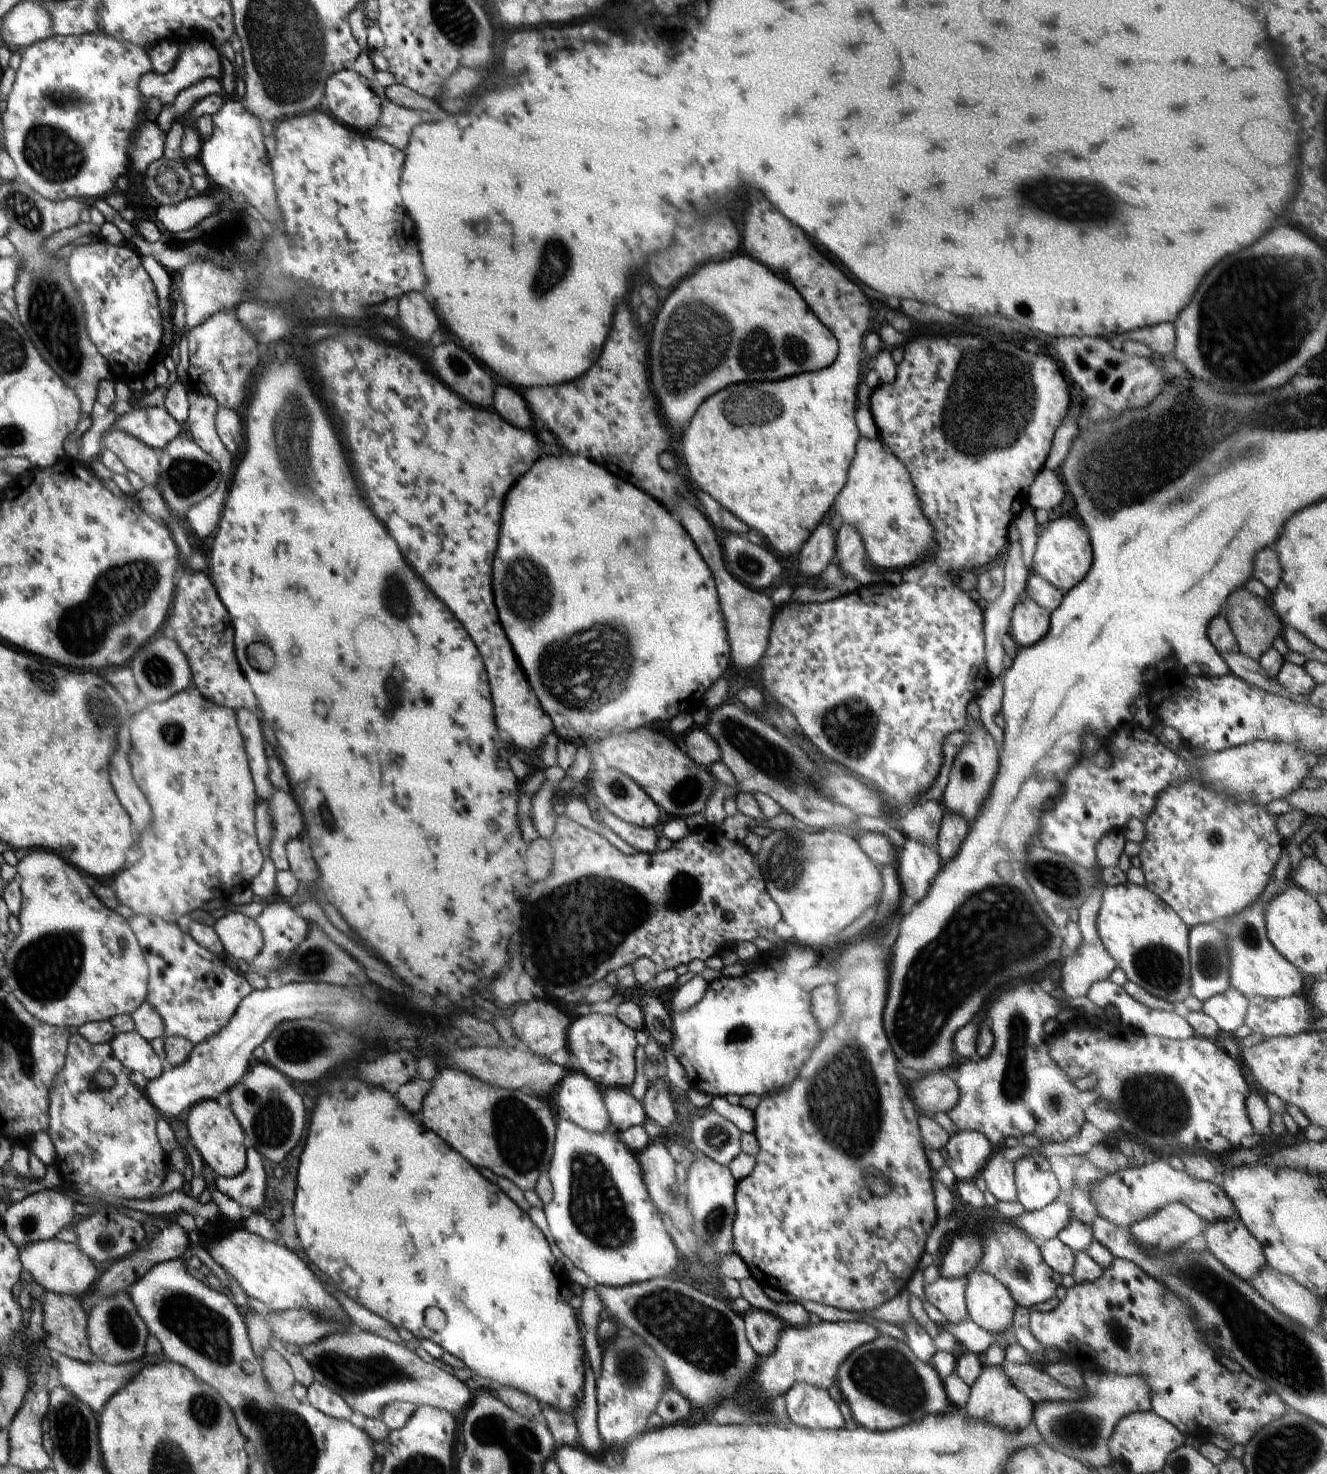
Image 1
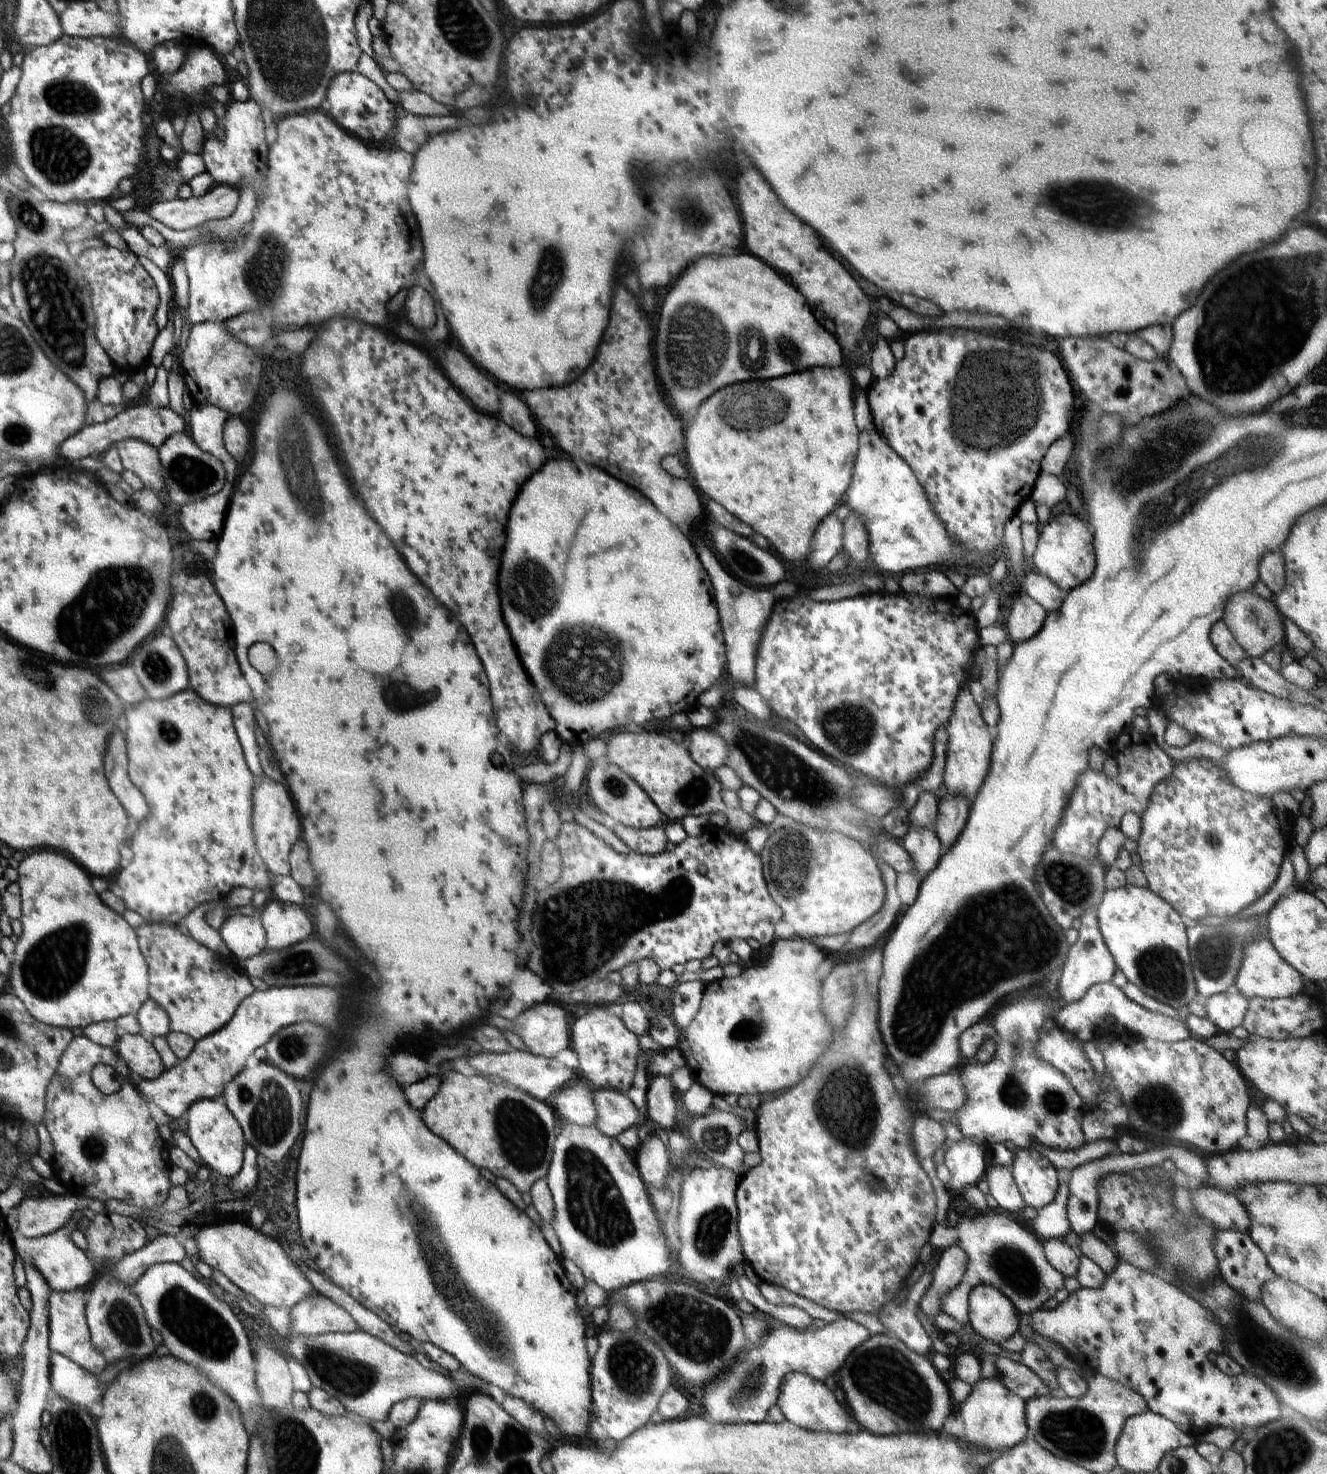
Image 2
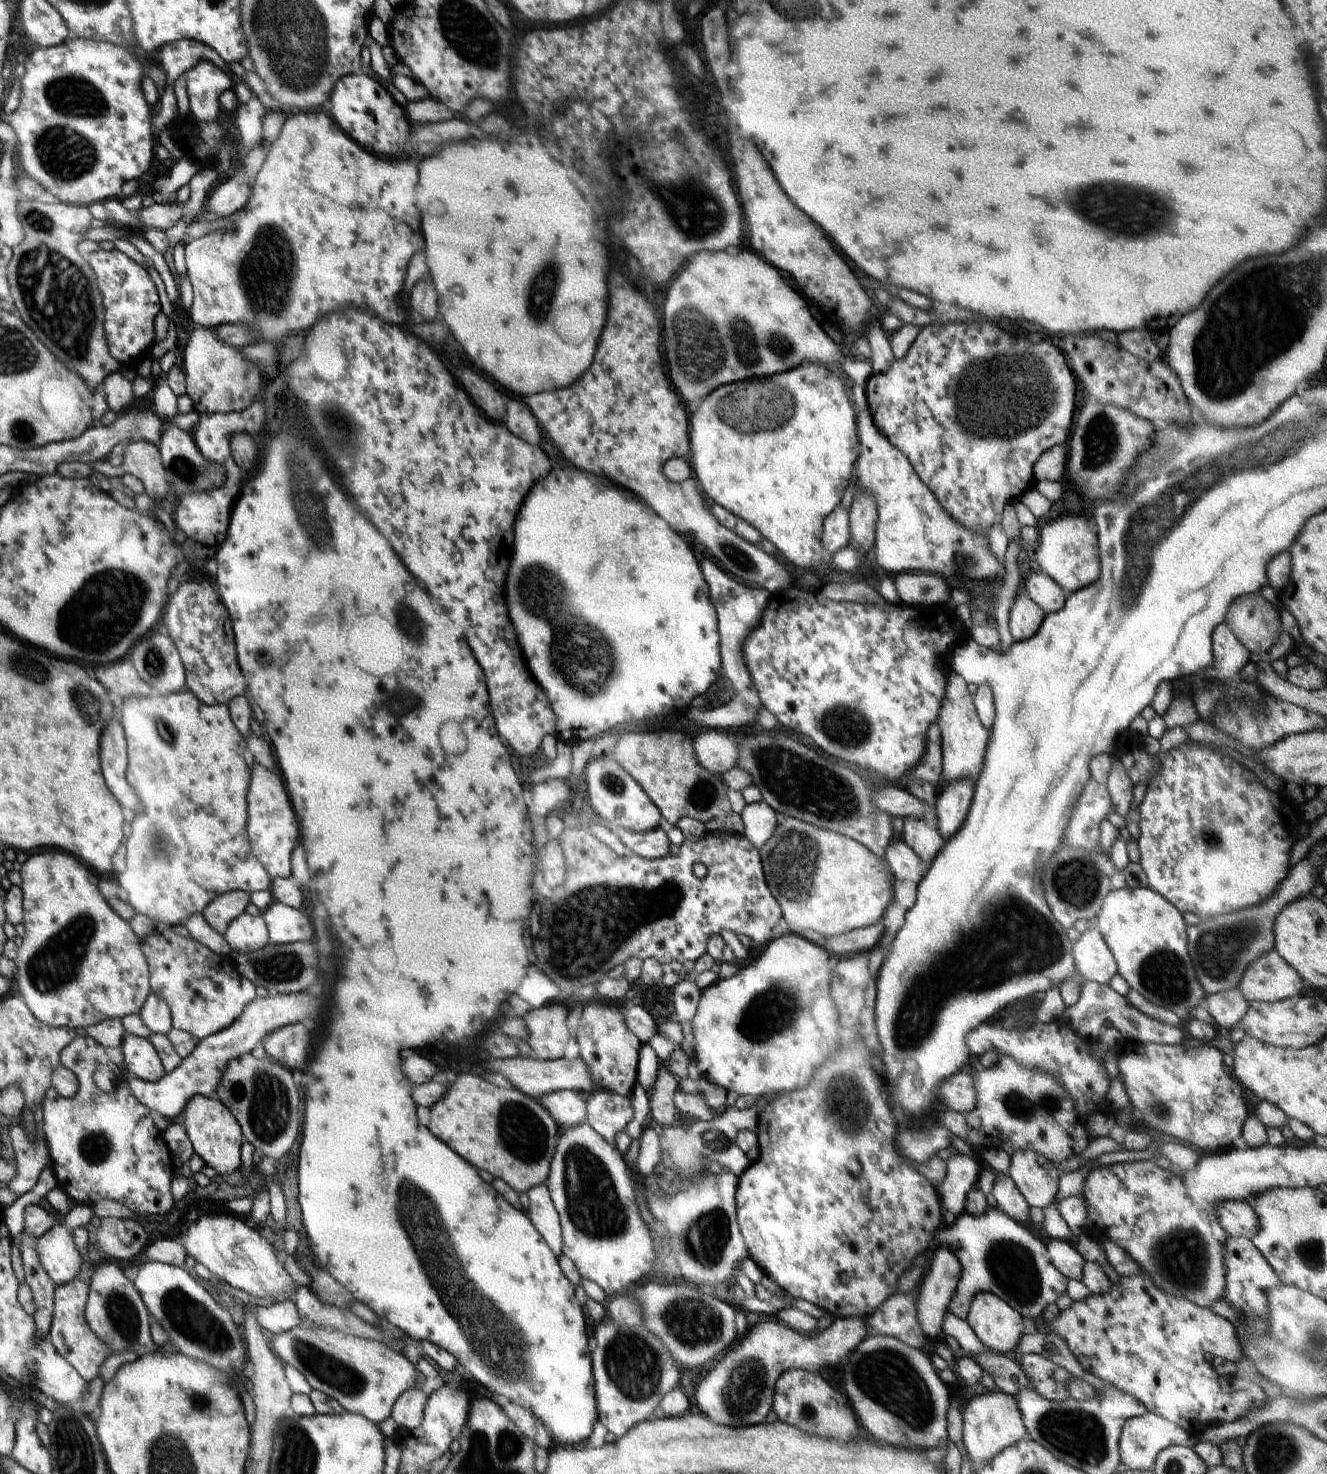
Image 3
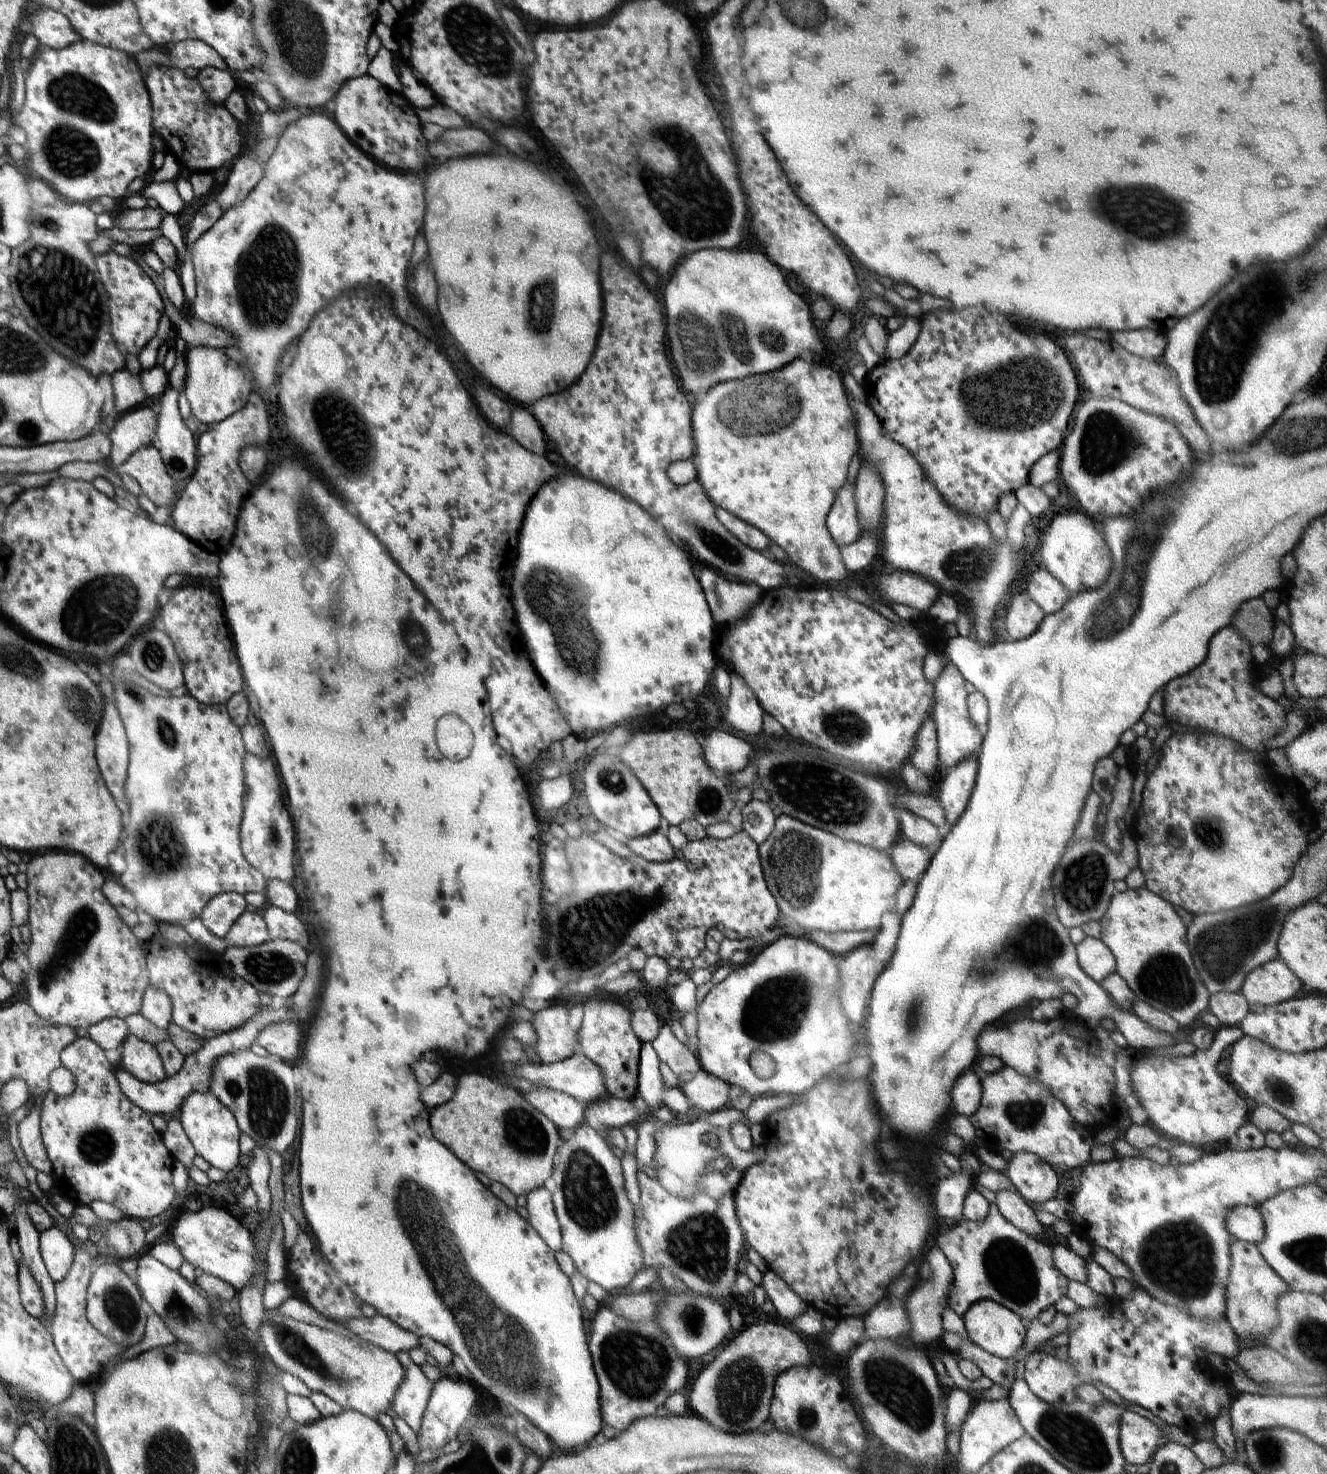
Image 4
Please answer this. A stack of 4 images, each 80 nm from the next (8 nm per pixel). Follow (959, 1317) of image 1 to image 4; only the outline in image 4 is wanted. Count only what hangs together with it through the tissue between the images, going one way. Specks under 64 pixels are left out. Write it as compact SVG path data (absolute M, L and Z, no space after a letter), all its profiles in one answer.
M995 1203L989 1205L988 1216L983 1221L964 1220L950 1230L940 1230L936 1242L953 1268L953 1287L948 1291L947 1306L958 1316L963 1317L968 1308L979 1300L990 1299L1015 1312L1025 1323L1038 1317L1042 1310L1055 1306L1056 1302L1067 1296L1068 1279L1056 1268L1053 1252L1048 1244L1043 1244L1036 1237L1028 1236L1024 1231L1010 1224L1000 1214Z

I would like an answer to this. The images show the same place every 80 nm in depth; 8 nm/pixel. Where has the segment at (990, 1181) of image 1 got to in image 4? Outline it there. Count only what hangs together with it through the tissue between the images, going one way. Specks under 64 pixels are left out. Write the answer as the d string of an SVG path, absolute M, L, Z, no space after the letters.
M1014 1188L995 1193L994 1203L1010 1224L1016 1225L1016 1228L1028 1236L1040 1236L1044 1232L1045 1229L1038 1220L1035 1210Z

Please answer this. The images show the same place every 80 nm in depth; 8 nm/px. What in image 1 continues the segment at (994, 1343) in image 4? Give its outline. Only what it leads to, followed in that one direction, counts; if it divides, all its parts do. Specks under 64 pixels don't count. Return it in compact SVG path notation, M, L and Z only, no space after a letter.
M972 1271L966 1276L965 1301L970 1318L982 1330L998 1335L1012 1327L1017 1304L1005 1286L990 1274Z

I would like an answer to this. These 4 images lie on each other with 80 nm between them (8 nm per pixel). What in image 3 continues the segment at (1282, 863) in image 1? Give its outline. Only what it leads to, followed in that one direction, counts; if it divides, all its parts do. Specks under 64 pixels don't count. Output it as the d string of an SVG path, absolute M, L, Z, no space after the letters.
M1275 949L1249 964L1238 987L1248 1002L1263 1003L1286 1000L1307 991L1301 976Z

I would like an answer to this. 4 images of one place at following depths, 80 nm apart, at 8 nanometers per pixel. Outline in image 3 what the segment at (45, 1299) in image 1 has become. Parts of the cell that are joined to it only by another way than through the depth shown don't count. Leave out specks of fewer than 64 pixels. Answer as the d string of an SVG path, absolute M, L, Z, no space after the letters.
M84 1256L83 1267L79 1275L71 1283L55 1287L55 1307L48 1339L52 1346L68 1361L70 1366L88 1383L99 1376L100 1366L107 1356L111 1354L111 1348L88 1326L85 1317L85 1306L89 1297L89 1286L94 1268Z

